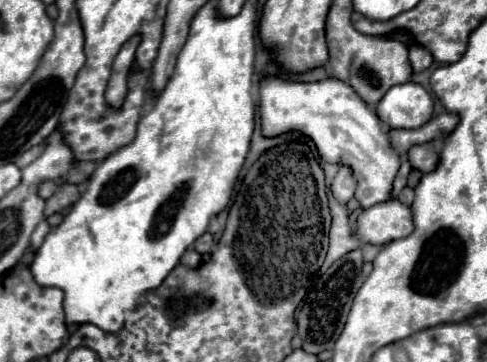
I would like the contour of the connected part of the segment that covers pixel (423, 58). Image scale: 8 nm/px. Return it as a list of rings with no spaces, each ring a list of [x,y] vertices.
[[[411,45],[411,49],[409,49],[409,61],[413,65],[413,71],[419,73],[419,71],[427,69],[433,63],[433,55],[431,55],[429,49],[425,49],[421,45]]]

